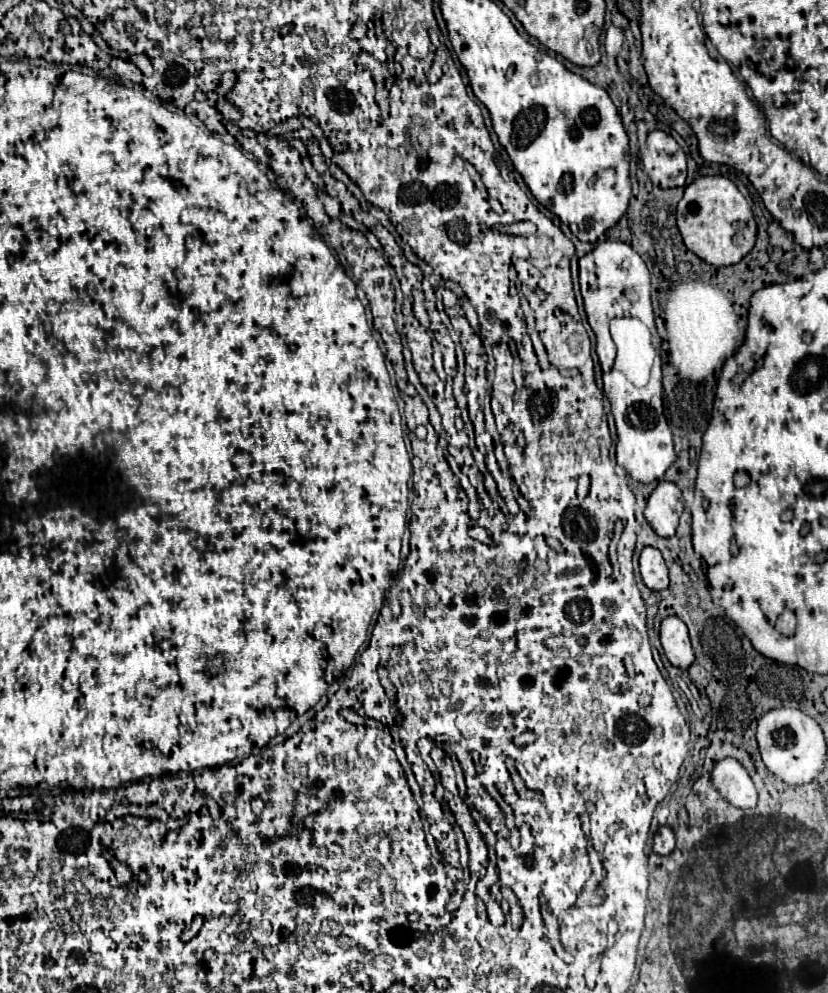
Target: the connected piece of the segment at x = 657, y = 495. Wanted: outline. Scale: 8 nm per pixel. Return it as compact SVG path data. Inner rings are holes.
M662 480L650 494L644 516L658 536L670 538L676 532L682 508L684 508L684 500L680 488L674 482Z

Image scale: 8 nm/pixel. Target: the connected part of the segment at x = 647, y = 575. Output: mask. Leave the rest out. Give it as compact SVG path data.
M646 546L640 554L640 574L644 584L650 590L668 588L668 566L660 554L660 550Z

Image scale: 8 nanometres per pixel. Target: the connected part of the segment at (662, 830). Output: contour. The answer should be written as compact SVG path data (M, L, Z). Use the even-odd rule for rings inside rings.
M660 826L656 836L654 836L654 852L660 856L668 856L674 850L674 844L676 844L676 838L674 838L672 828Z

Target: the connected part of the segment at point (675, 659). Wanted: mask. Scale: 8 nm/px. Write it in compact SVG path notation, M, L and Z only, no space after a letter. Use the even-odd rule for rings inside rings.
M668 616L660 626L660 642L664 646L664 654L672 666L688 668L694 662L694 652L688 638L688 628L678 616Z

